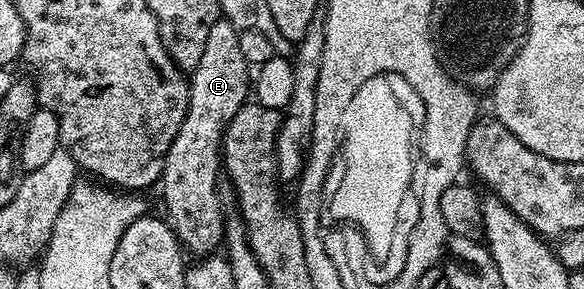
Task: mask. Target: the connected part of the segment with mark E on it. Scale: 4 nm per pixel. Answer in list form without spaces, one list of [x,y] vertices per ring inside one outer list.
[[[223,16],[218,17],[215,24],[211,24],[211,32],[207,35],[207,48],[203,48],[203,57],[199,60],[197,67],[191,71],[191,81],[189,84],[189,107],[187,108],[187,116],[183,120],[183,124],[179,128],[179,132],[175,136],[175,140],[171,144],[171,148],[165,153],[165,167],[159,179],[159,186],[165,189],[165,211],[164,217],[169,223],[169,227],[177,234],[177,241],[190,255],[193,256],[209,256],[214,253],[213,250],[222,245],[223,242],[223,217],[221,218],[221,200],[217,196],[217,170],[219,174],[219,149],[221,147],[221,139],[225,133],[225,127],[229,125],[229,121],[235,116],[235,112],[239,112],[239,108],[246,105],[247,97],[251,94],[251,67],[249,63],[243,60],[243,52],[239,52],[239,31],[230,24]]]

